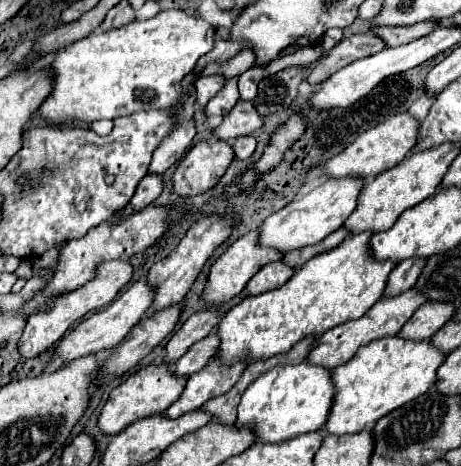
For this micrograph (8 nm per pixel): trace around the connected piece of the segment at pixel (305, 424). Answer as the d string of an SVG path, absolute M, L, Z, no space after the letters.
M308 361L296 365L276 365L262 373L242 395L238 405L238 425L252 427L258 443L280 443L294 435L324 427L336 397L332 371Z

